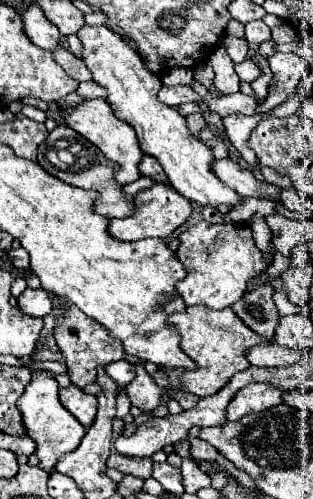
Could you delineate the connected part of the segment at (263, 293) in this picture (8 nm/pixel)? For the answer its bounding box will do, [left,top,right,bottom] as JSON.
[232,283,278,341]

